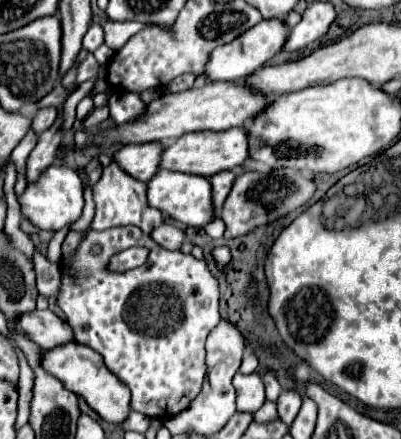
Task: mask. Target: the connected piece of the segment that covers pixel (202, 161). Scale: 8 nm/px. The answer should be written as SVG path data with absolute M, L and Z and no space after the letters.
M231 128L225 132L191 132L175 142L167 144L161 154L159 168L165 170L175 170L175 172L189 172L189 174L199 174L205 178L211 178L217 172L223 170L233 170L235 166L243 164L247 160L247 134L245 128Z

